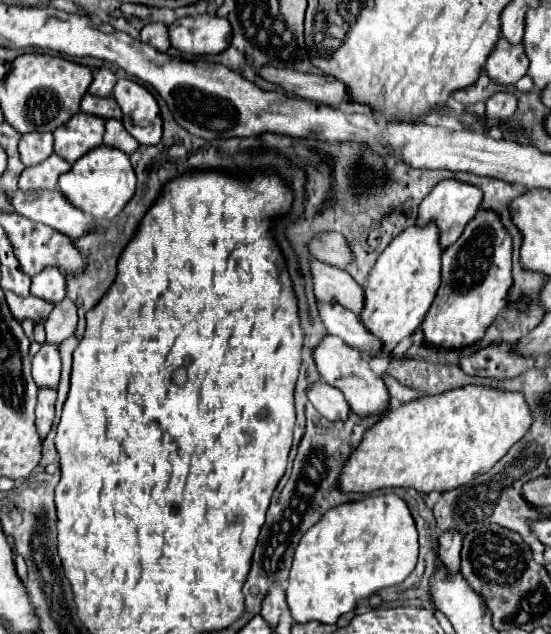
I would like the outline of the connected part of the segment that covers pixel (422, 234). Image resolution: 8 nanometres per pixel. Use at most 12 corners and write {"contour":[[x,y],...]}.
{"contour":[[436,226],[388,244],[364,286],[366,330],[394,350],[440,286]]}

